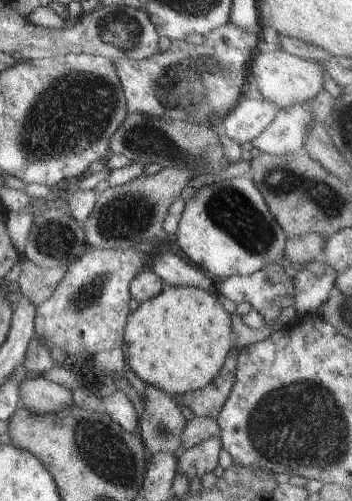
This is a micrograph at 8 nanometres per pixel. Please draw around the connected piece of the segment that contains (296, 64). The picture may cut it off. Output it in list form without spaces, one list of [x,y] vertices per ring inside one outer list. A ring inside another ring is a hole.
[[[281,49],[256,52],[249,61],[247,71],[255,80],[260,97],[273,102],[278,108],[310,102],[323,89],[326,78],[324,67],[315,60],[297,57]]]

